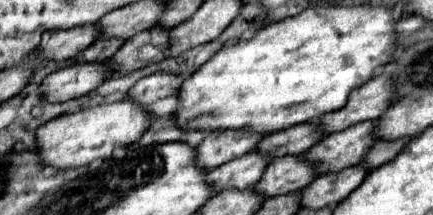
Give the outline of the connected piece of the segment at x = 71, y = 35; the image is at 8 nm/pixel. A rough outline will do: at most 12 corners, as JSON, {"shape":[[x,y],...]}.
{"shape":[[97,24],[47,30],[39,56],[67,60],[101,34]]}

